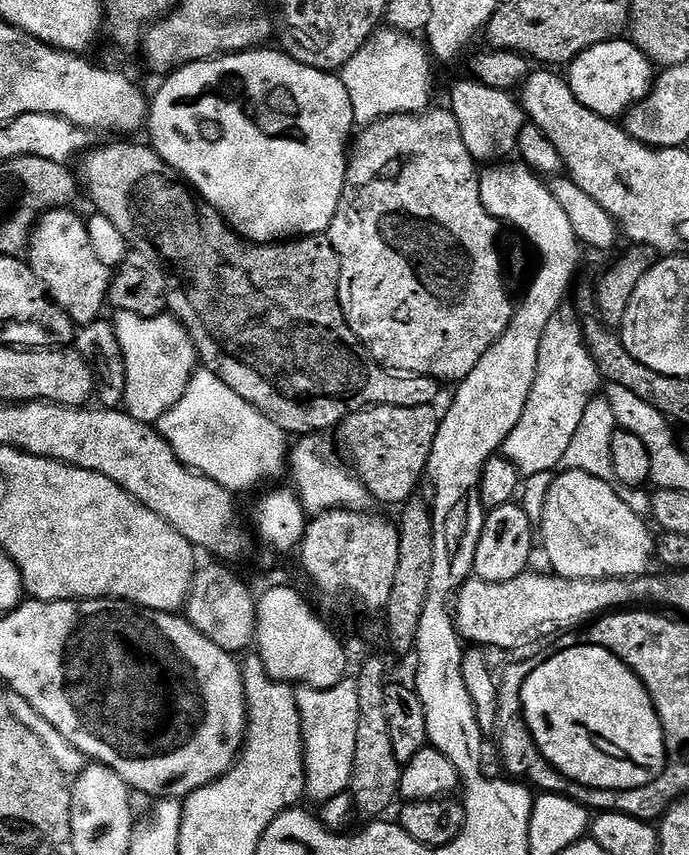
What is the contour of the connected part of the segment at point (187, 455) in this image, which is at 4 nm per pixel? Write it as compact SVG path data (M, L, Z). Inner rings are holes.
M203 366L193 372L179 402L157 420L156 429L184 465L203 473L234 494L240 494L240 491L256 488L280 477L286 466L287 433Z

